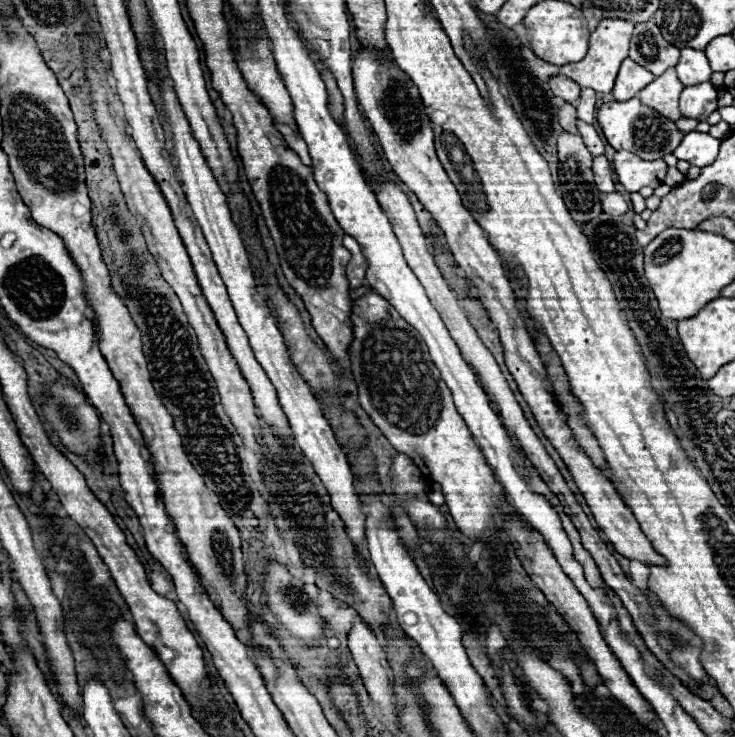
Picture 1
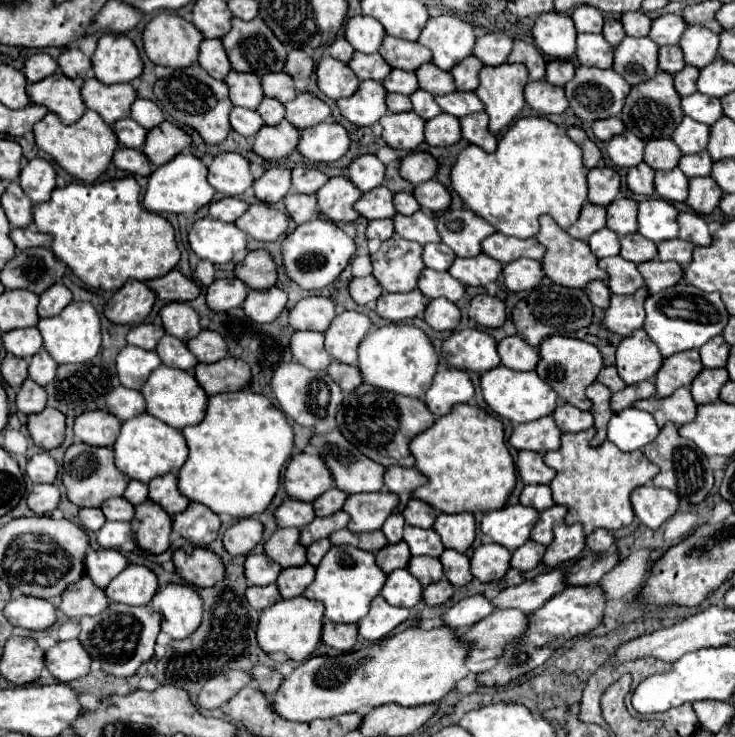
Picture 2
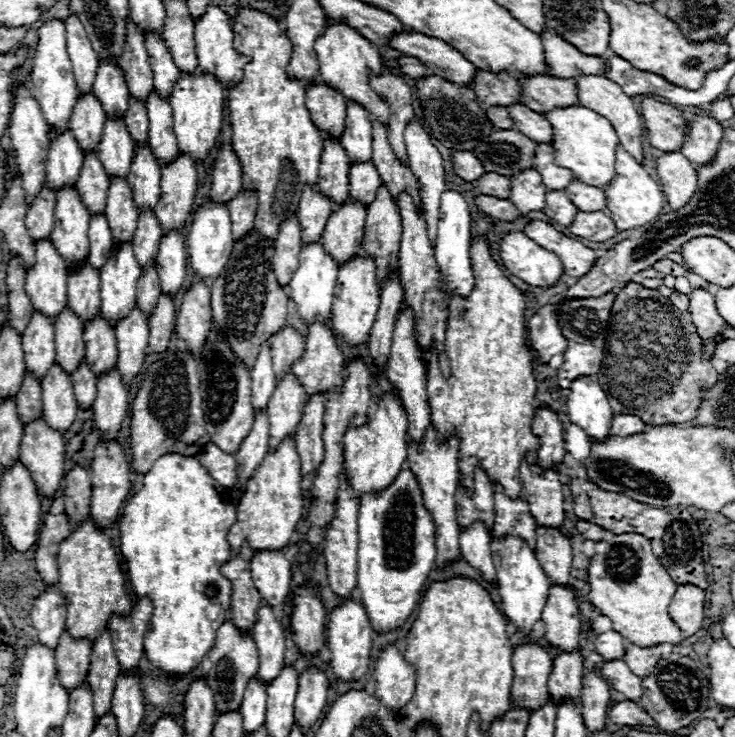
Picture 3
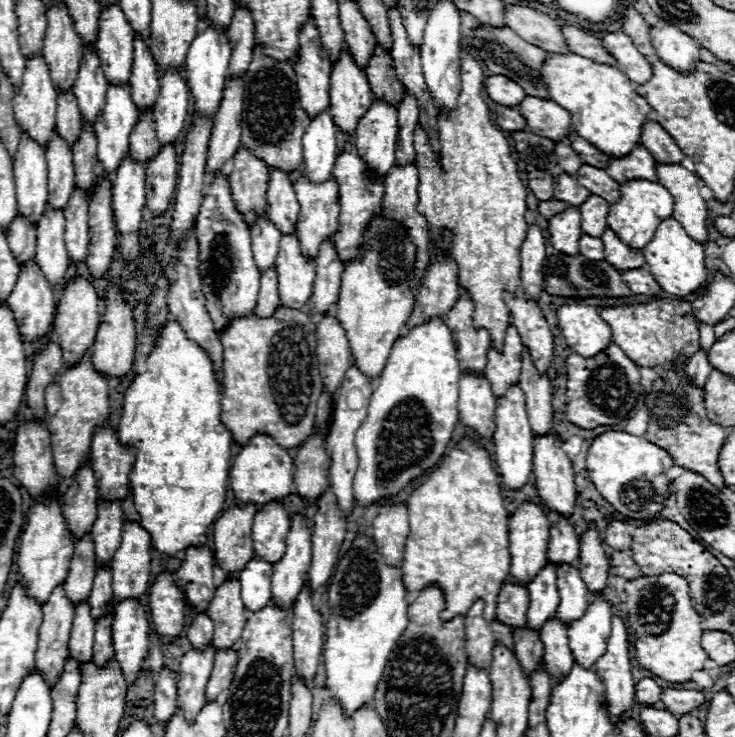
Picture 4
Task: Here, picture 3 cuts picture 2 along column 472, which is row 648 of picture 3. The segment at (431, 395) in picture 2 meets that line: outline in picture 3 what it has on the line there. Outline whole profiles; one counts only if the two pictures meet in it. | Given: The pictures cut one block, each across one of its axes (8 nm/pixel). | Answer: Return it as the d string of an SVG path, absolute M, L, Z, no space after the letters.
M388 646L380 658L376 660L374 668L376 678L376 698L392 710L402 710L404 704L414 696L414 670L410 664L398 654L394 646Z

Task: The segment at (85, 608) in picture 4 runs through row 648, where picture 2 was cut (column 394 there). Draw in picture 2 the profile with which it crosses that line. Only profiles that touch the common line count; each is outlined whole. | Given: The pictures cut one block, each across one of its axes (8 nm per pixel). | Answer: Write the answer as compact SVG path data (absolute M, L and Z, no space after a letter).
M392 70L382 84L388 92L398 92L398 94L406 94L406 96L410 96L412 92L418 90L416 72L406 72L406 70Z

